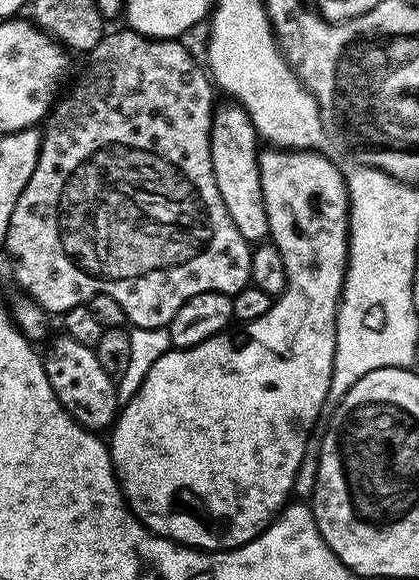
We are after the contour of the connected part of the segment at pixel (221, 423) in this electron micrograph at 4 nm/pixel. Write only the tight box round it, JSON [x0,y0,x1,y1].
[109,147,349,551]

